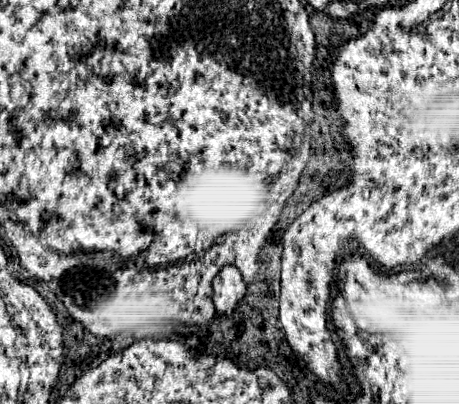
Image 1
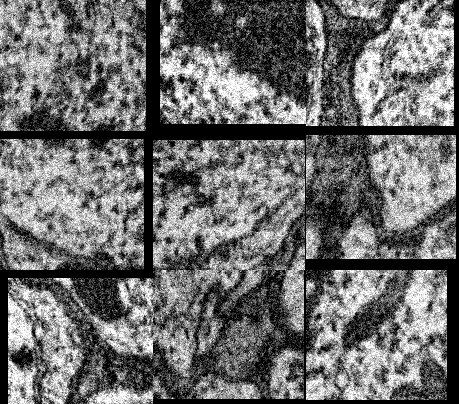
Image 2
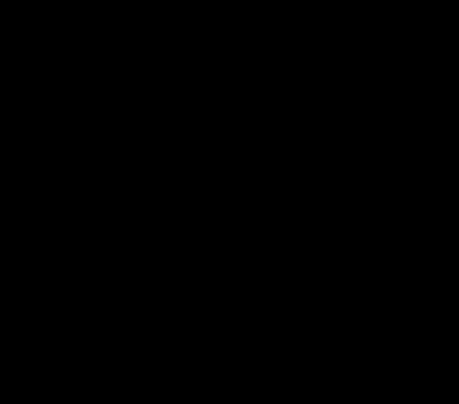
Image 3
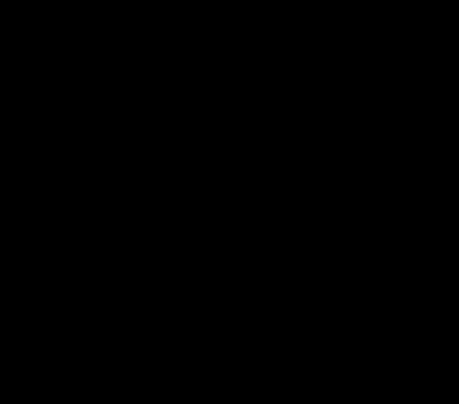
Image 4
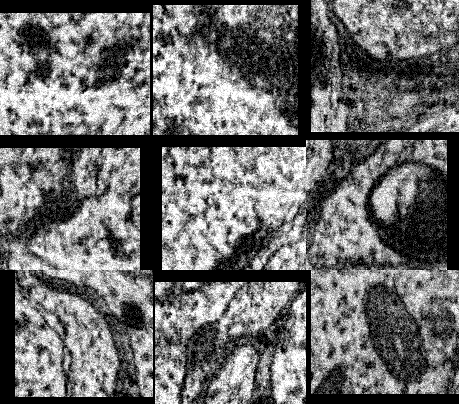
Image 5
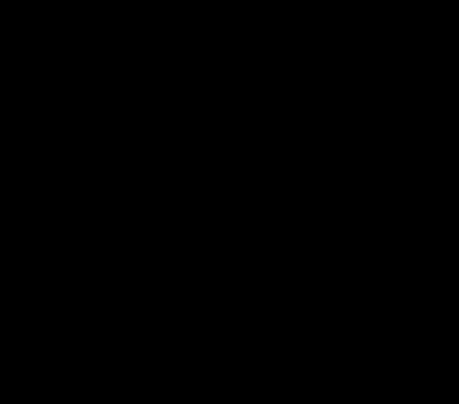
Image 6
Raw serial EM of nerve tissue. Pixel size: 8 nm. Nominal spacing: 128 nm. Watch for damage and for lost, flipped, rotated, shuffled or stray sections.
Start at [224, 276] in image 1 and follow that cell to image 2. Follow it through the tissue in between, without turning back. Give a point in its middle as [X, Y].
[209, 333]

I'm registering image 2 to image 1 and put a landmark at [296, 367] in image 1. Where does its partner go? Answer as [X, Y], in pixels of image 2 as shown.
[280, 360]

